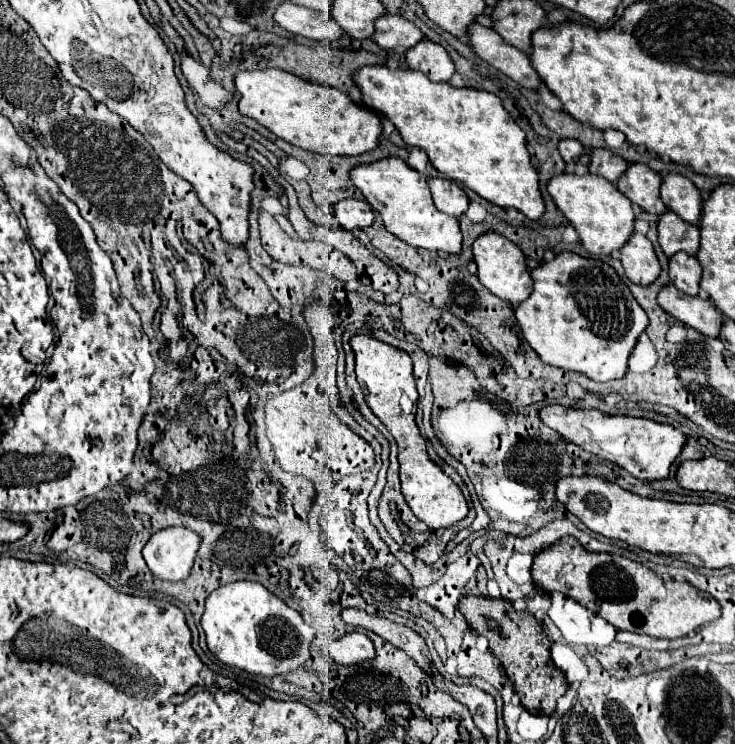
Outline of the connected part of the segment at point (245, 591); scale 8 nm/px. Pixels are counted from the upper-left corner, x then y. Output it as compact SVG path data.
M251 580L231 582L213 590L205 600L201 626L209 650L223 664L263 676L275 676L303 666L309 658L309 644L315 638L315 630L303 622L297 610L289 608L263 584Z

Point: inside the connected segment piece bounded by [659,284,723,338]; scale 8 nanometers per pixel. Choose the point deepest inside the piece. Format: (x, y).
(702, 315)

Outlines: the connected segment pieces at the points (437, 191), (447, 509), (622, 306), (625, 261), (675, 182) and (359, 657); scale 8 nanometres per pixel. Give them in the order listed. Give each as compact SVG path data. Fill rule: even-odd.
M429 178L429 188L431 188L437 210L449 216L457 216L457 218L467 212L469 198L457 182L447 180L447 178Z
M353 336L351 348L355 352L355 374L357 382L363 388L367 406L371 412L387 426L399 446L399 464L401 464L401 490L413 510L413 514L423 520L429 528L449 528L455 522L463 520L469 512L467 500L461 494L459 486L429 458L425 438L421 436L415 424L415 404L417 404L417 386L413 378L413 364L407 352L379 342L371 336Z
M561 252L555 256L555 260L543 262L541 266L533 268L531 276L535 282L533 294L519 304L515 318L521 326L523 338L539 354L539 358L551 366L581 372L595 382L623 378L627 372L627 358L633 352L637 338L649 326L649 318L633 298L627 284L619 278L619 274L601 260L583 258L573 252Z
M635 232L625 248L619 250L619 260L625 268L627 278L639 286L653 284L661 272L651 240L639 232Z
M675 172L663 174L661 198L665 200L671 212L677 212L689 224L699 224L703 198L701 198L701 192L695 188L695 184L689 178L675 174Z
M351 632L327 642L327 652L337 664L359 664L375 656L373 642L363 632Z

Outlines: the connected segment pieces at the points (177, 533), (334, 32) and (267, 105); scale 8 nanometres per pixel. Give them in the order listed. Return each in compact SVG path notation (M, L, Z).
M169 526L155 532L145 548L143 558L151 572L161 580L185 580L193 566L201 538L185 526Z
M291 2L281 4L275 12L275 20L281 28L311 38L311 40L321 40L321 42L335 42L339 40L345 32L337 24L337 20L331 14L323 12L313 12L303 6L295 6Z
M269 68L239 72L235 76L235 88L241 94L239 112L243 116L257 120L277 138L303 150L325 156L357 156L375 150L379 144L383 132L381 114L361 108L349 98L349 94L333 86L307 82L285 70Z

